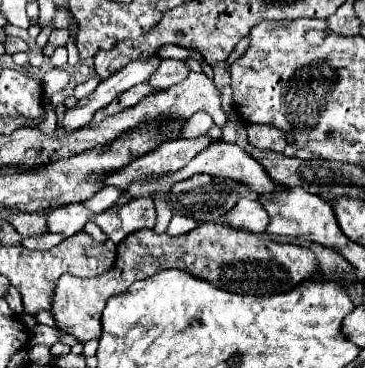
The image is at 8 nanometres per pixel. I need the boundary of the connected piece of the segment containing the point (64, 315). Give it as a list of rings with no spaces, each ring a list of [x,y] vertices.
[[[202,223],[190,233],[170,237],[166,233],[158,235],[152,229],[140,229],[130,233],[116,251],[114,267],[90,279],[80,279],[72,275],[62,275],[52,295],[52,315],[56,319],[56,327],[74,335],[80,343],[100,337],[100,315],[104,311],[104,303],[128,291],[128,287],[144,277],[150,277],[164,267],[176,267],[182,271],[190,271],[190,275],[208,281],[210,285],[242,295],[272,295],[292,289],[296,283],[310,279],[320,271],[320,265],[314,253],[308,247],[290,245],[290,243],[274,243],[256,233],[232,229],[220,223]]]

